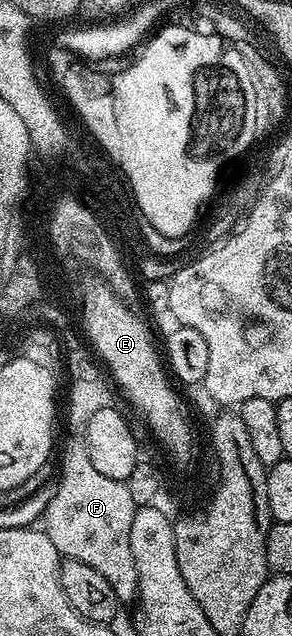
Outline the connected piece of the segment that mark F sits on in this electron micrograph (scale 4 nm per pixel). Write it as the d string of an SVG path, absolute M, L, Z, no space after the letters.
M75 441L65 445L62 450L62 467L60 463L60 474L57 476L58 488L54 496L46 503L46 524L44 530L46 536L56 545L59 556L66 559L75 559L90 568L96 569L108 585L112 585L112 593L116 593L119 604L133 600L138 594L138 574L136 573L136 561L132 557L132 545L130 534L132 533L132 521L136 510L132 501L132 493L128 493L125 482L121 479L109 479L104 473L99 473L96 465L92 465L90 447Z

